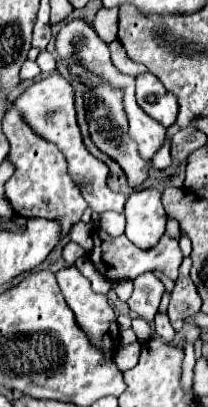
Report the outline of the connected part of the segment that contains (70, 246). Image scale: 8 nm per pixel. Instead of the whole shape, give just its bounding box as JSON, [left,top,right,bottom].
[62,242,84,264]

